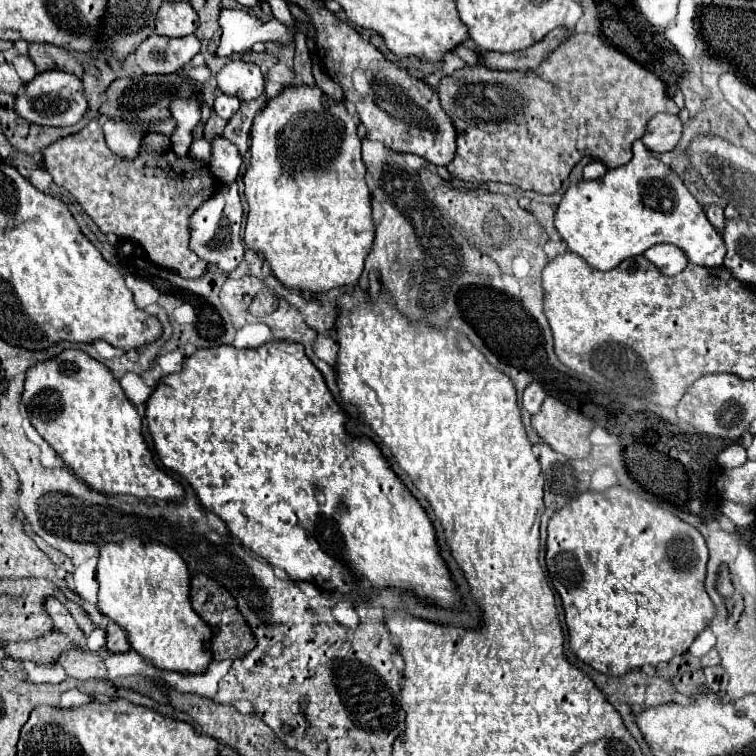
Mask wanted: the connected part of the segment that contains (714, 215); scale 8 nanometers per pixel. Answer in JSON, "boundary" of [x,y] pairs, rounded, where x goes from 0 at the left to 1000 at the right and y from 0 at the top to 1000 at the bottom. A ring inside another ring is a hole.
{"boundary":[[[938,272],[938,275],[933,275],[933,286],[935,286],[935,291],[943,296],[943,302],[951,304],[951,310],[954,310],[954,307],[956,307],[956,299],[959,299],[956,275],[954,275],[954,272]]]}

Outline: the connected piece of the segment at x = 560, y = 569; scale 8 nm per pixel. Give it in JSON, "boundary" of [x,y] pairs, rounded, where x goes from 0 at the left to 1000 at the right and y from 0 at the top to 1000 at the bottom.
{"boundary":[[[811,643],[800,651],[771,651],[758,659],[724,696],[721,746],[731,778],[742,788],[755,862],[800,894],[824,894],[853,878],[869,881],[906,865],[922,839],[938,828],[946,802],[933,783],[935,722],[925,701],[903,690],[885,675],[843,656],[840,651]]]}

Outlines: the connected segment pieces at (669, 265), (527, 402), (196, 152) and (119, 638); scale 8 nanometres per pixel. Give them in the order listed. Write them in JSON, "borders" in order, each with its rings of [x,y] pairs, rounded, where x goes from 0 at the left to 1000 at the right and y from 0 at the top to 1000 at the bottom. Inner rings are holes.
{"borders":[[[[890,323],[861,325],[858,331],[851,333],[851,339],[861,349],[866,349],[877,365],[893,365],[893,362],[898,362],[911,349],[906,336],[896,325],[890,325]]],[[[705,505],[694,513],[692,519],[692,540],[700,545],[700,548],[708,548],[713,540],[716,540],[716,532],[721,526],[721,516],[713,505]]],[[[269,183],[266,185],[255,185],[255,190],[250,196],[253,209],[255,212],[263,212],[263,214],[271,214],[271,217],[279,212],[276,201],[279,201],[279,190],[274,185],[269,185]]],[[[152,823],[142,825],[142,860],[147,860],[147,862],[168,862],[168,860],[173,860],[171,847],[165,844],[165,833]]]]}

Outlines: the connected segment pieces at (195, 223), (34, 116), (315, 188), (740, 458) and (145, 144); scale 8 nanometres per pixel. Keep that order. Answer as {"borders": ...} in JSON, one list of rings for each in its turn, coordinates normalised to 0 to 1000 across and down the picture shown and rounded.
{"borders":[[[[300,243],[287,249],[287,254],[271,265],[250,288],[250,304],[253,304],[253,331],[274,347],[276,357],[287,357],[292,362],[308,360],[316,347],[321,344],[321,320],[319,320],[319,288],[321,275],[313,257],[313,243]]],[[[65,93],[57,98],[49,98],[36,114],[33,114],[33,124],[22,127],[20,135],[20,148],[38,159],[41,164],[54,164],[54,167],[97,167],[99,161],[104,161],[110,156],[110,151],[115,148],[118,135],[110,124],[110,111],[102,101],[91,98],[91,95],[81,95],[81,93]]],[[[380,114],[369,127],[364,127],[335,159],[335,169],[332,169],[332,214],[327,220],[327,228],[321,233],[324,241],[324,262],[329,270],[329,280],[327,280],[327,299],[324,299],[324,323],[327,328],[332,328],[337,336],[345,336],[358,357],[361,365],[382,384],[396,384],[396,386],[409,386],[414,392],[427,389],[433,384],[440,381],[451,381],[451,378],[472,378],[475,365],[480,360],[483,352],[483,341],[491,333],[493,325],[493,315],[496,315],[496,296],[491,291],[491,254],[483,238],[483,217],[478,214],[478,185],[472,180],[472,167],[467,161],[467,156],[459,151],[456,138],[443,135],[440,130],[435,130],[430,122],[425,122],[419,114],[409,116],[409,114]]],[[[967,587],[962,590],[951,603],[948,603],[948,611],[956,616],[956,619],[964,619],[964,616],[980,616],[988,608],[987,594],[983,587]]],[[[196,177],[189,181],[187,187],[187,196],[190,200],[216,201],[226,194],[226,185],[224,181],[213,177]]]]}

